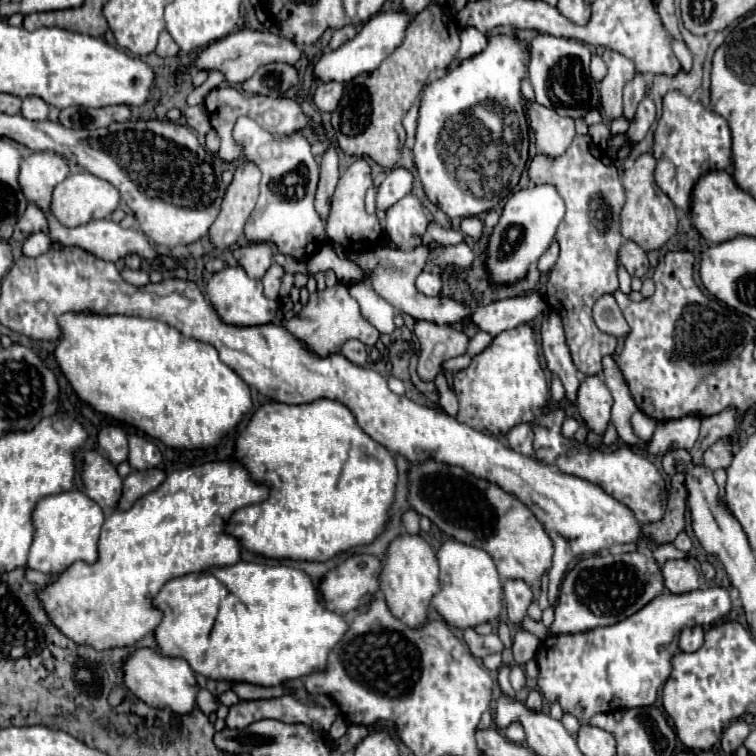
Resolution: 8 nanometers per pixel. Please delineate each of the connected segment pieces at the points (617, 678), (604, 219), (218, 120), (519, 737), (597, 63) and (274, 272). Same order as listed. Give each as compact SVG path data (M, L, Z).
M706 588L706 590L694 590L686 594L674 596L672 592L656 596L646 608L638 610L634 616L604 628L586 630L580 634L560 634L560 636L548 636L542 640L536 662L538 662L538 686L548 702L560 702L564 712L574 714L580 722L588 722L598 712L616 712L622 708L642 708L650 706L666 678L670 676L666 666L662 666L660 650L674 642L674 638L682 632L682 628L696 628L696 626L712 626L722 622L732 612L732 598L726 588Z
M576 136L572 146L566 150L560 158L546 158L536 156L528 168L528 174L534 184L552 184L560 192L560 196L566 202L566 216L558 226L556 240L560 244L560 256L550 270L550 278L546 284L546 302L552 310L560 310L564 332L566 332L566 344L570 348L574 366L584 372L584 376L598 376L602 372L602 358L616 352L618 338L604 334L592 320L592 306L594 302L604 294L614 294L618 290L618 264L616 264L616 252L622 244L620 234L620 210L624 206L624 188L620 182L620 176L616 172L616 166L610 162L606 164L604 158L600 158L600 150L592 144L590 136Z
M220 86L214 88L208 96L206 96L206 110L212 122L212 128L218 132L220 136L220 150L218 156L224 162L236 162L242 158L242 146L234 140L232 136L232 128L236 124L236 120L240 116L248 116L252 120L256 120L262 128L266 128L270 134L274 136L286 136L292 134L298 128L304 126L312 126L312 122L306 118L306 114L302 112L302 108L290 100L290 98L270 98L270 96L244 96L242 92L238 92L236 88L228 88L228 86Z
M516 722L516 724L510 724L506 730L504 730L504 736L512 742L524 742L524 728Z
M592 56L592 64L590 64L590 72L592 72L592 78L596 80L596 82L600 82L604 76L606 76L606 64L602 62L602 58L600 56Z
M272 264L270 270L264 274L262 282L264 282L264 294L268 298L278 298L278 290L280 290L280 282L282 282L282 276L284 276L284 268L280 264Z

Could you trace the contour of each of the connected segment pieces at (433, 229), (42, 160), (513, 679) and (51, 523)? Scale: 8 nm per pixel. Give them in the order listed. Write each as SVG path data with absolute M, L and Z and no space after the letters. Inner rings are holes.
M430 224L426 234L424 234L424 246L426 248L450 246L450 244L460 244L460 242L466 242L464 232L448 232L438 224Z
M34 152L22 160L18 180L28 202L34 202L44 212L48 212L54 186L62 182L68 174L70 174L70 166L62 154Z
M514 666L514 668L510 670L510 684L512 684L512 688L518 692L518 690L524 686L524 682L526 682L524 670L522 670L520 666Z
M76 488L42 498L32 512L34 540L28 554L28 566L44 574L58 574L64 572L76 560L84 560L88 564L96 562L96 542L102 524L104 512L100 510L100 506Z

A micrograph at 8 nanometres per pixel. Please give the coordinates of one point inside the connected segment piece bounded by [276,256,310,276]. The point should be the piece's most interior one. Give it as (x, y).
(291, 265)

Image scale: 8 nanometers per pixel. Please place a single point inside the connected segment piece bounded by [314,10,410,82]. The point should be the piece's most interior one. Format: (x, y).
(382, 33)

